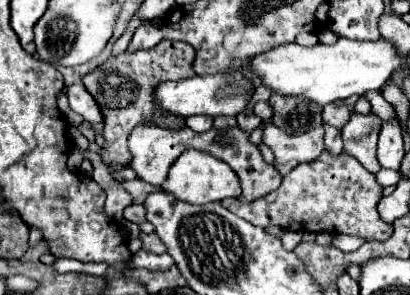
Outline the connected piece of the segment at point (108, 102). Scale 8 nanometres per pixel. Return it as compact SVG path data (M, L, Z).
M163 40L161 44L157 44L151 50L121 52L117 58L107 58L101 66L97 66L93 72L89 72L81 78L87 92L97 100L101 114L103 114L107 146L101 148L101 156L107 166L131 162L127 138L137 124L155 122L165 128L183 128L185 126L185 118L173 116L169 112L155 108L153 88L163 80L183 80L183 78L193 76L195 74L193 60L195 60L195 48L191 44Z

